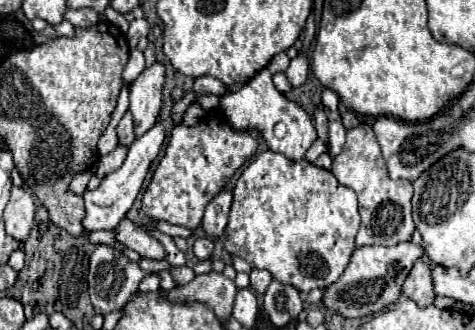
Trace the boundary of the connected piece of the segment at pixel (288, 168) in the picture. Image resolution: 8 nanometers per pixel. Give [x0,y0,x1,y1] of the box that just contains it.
[224,151,360,293]

